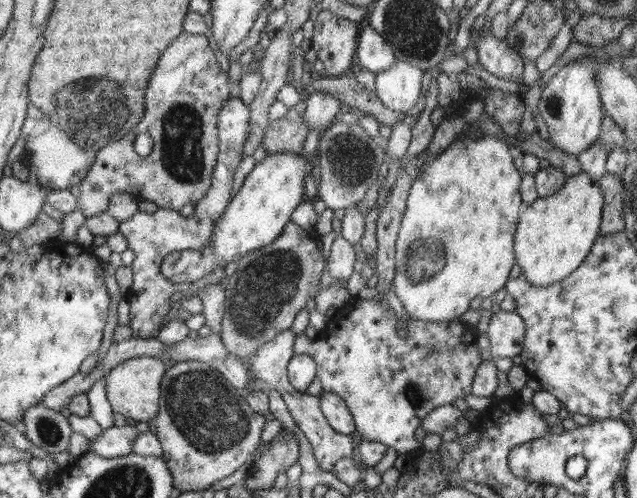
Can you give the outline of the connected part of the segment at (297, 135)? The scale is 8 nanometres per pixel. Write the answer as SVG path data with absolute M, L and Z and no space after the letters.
M304 96L285 116L270 121L262 143L267 155L278 152L300 153L308 134L308 128L303 120L306 109Z

